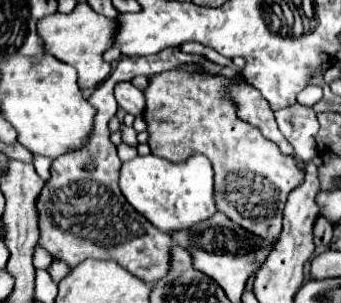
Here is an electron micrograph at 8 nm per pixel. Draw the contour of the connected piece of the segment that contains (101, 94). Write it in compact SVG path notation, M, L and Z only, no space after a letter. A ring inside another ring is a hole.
M169 47L149 57L123 57L121 61L117 61L113 73L101 83L101 87L97 87L89 95L89 103L97 109L97 115L95 115L93 135L87 139L87 149L73 151L55 159L51 165L51 179L45 183L37 199L39 227L41 227L39 245L45 247L53 255L53 259L63 259L69 267L75 267L89 257L115 259L121 267L141 277L143 281L157 283L161 277L165 277L171 261L171 253L169 253L169 247L173 245L171 235L155 229L121 195L117 187L121 161L117 157L117 147L109 139L109 119L117 113L117 103L113 101L113 87L119 81L133 79L135 75L151 77L163 71L177 69L179 65L185 63L197 63L209 75L241 77L241 71L235 71L231 67L221 67L213 61L205 61L205 57L181 53L181 47ZM89 163L95 165L93 173L85 169L85 165Z

